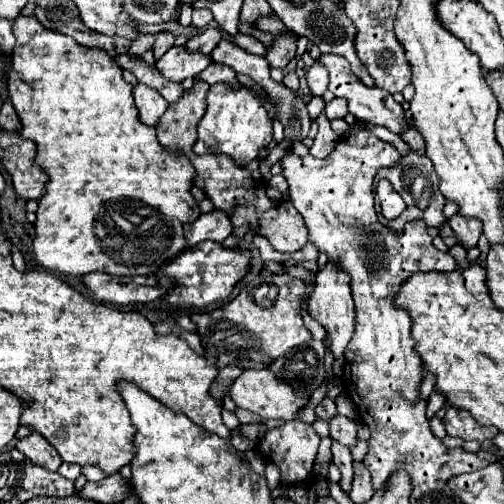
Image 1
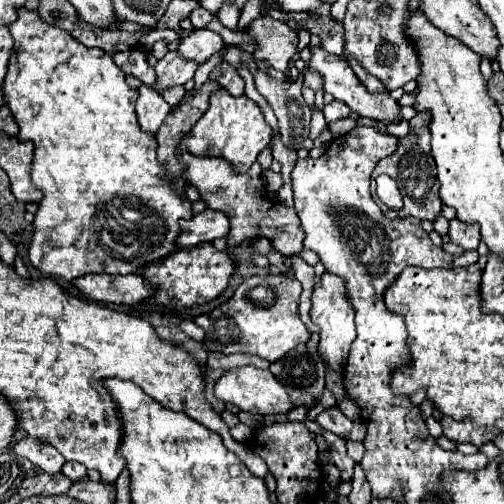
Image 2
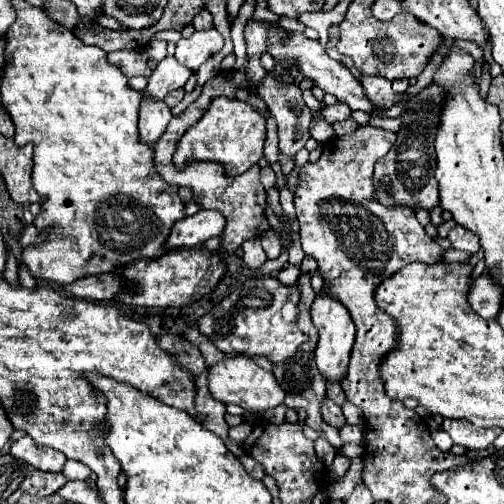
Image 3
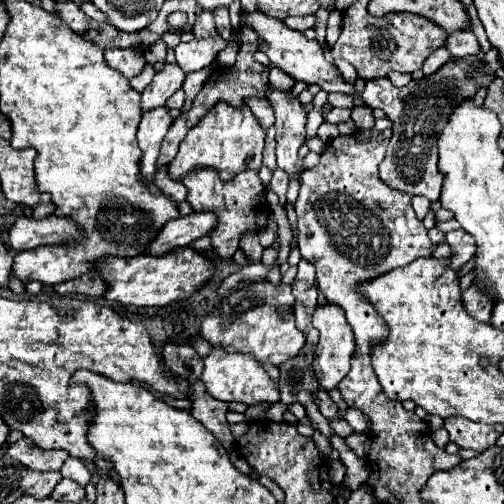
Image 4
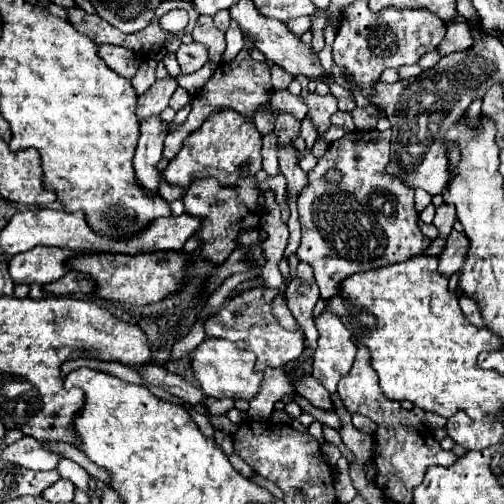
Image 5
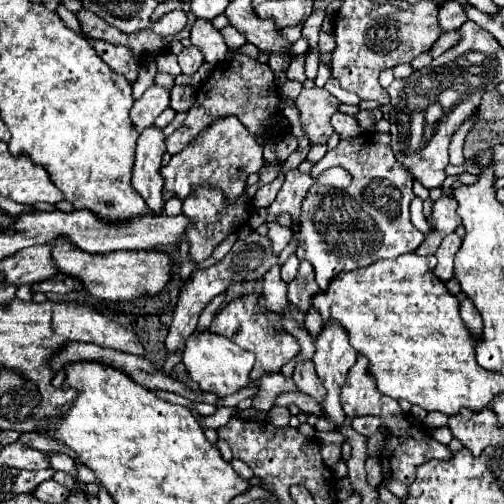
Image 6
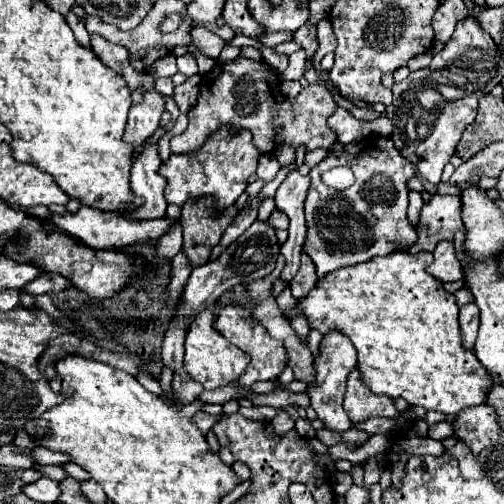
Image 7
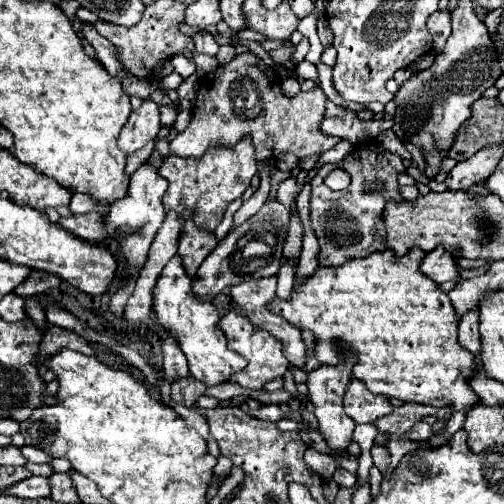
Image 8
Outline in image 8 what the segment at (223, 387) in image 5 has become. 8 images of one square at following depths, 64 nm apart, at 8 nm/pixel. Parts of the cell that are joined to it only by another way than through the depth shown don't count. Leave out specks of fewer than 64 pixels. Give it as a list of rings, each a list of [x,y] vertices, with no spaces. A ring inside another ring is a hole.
[[[174,256],[162,270],[162,276],[156,282],[154,288],[154,312],[160,318],[160,322],[166,326],[166,330],[178,340],[180,348],[184,350],[188,358],[188,370],[192,378],[204,382],[206,386],[216,386],[226,382],[232,374],[246,368],[246,360],[228,348],[224,332],[216,326],[220,320],[216,308],[210,302],[200,302],[192,294],[192,280],[188,280],[188,274],[184,272],[184,266],[180,262],[180,256]]]

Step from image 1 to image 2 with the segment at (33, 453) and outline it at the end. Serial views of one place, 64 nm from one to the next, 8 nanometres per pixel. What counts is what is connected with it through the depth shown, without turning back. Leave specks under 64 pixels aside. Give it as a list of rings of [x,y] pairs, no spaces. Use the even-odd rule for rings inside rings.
[[[26,436],[20,442],[16,442],[14,452],[22,458],[28,458],[32,464],[50,474],[58,474],[64,464],[64,456],[56,448],[52,448],[50,444],[42,444],[32,436]]]

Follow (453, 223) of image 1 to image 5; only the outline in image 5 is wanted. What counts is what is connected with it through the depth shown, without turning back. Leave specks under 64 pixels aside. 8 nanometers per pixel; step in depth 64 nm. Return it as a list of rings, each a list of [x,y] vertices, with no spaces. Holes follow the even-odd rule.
[[[450,232],[446,240],[448,242],[440,256],[438,270],[444,276],[452,276],[454,272],[460,270],[460,264],[464,262],[464,256],[468,254],[468,238],[464,236],[464,232]]]

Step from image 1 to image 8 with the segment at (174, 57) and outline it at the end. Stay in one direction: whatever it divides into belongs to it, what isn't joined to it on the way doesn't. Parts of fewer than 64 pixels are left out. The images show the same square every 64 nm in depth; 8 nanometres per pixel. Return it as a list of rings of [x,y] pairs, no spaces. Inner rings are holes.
[[[148,98],[142,102],[142,106],[138,110],[132,110],[132,114],[130,114],[128,122],[124,124],[120,138],[118,138],[118,146],[126,154],[140,150],[148,140],[152,140],[160,132],[162,124],[160,124],[158,108],[160,106]]]

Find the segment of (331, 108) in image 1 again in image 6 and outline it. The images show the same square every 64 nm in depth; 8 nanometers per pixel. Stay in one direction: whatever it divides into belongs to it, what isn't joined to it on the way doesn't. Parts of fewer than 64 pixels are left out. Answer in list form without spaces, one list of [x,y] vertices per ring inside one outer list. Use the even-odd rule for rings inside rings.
[[[336,112],[332,116],[332,126],[334,126],[336,132],[340,132],[342,138],[354,138],[356,134],[362,134],[362,128],[360,126],[356,130],[354,116],[348,116],[348,114],[342,114],[342,112]]]

